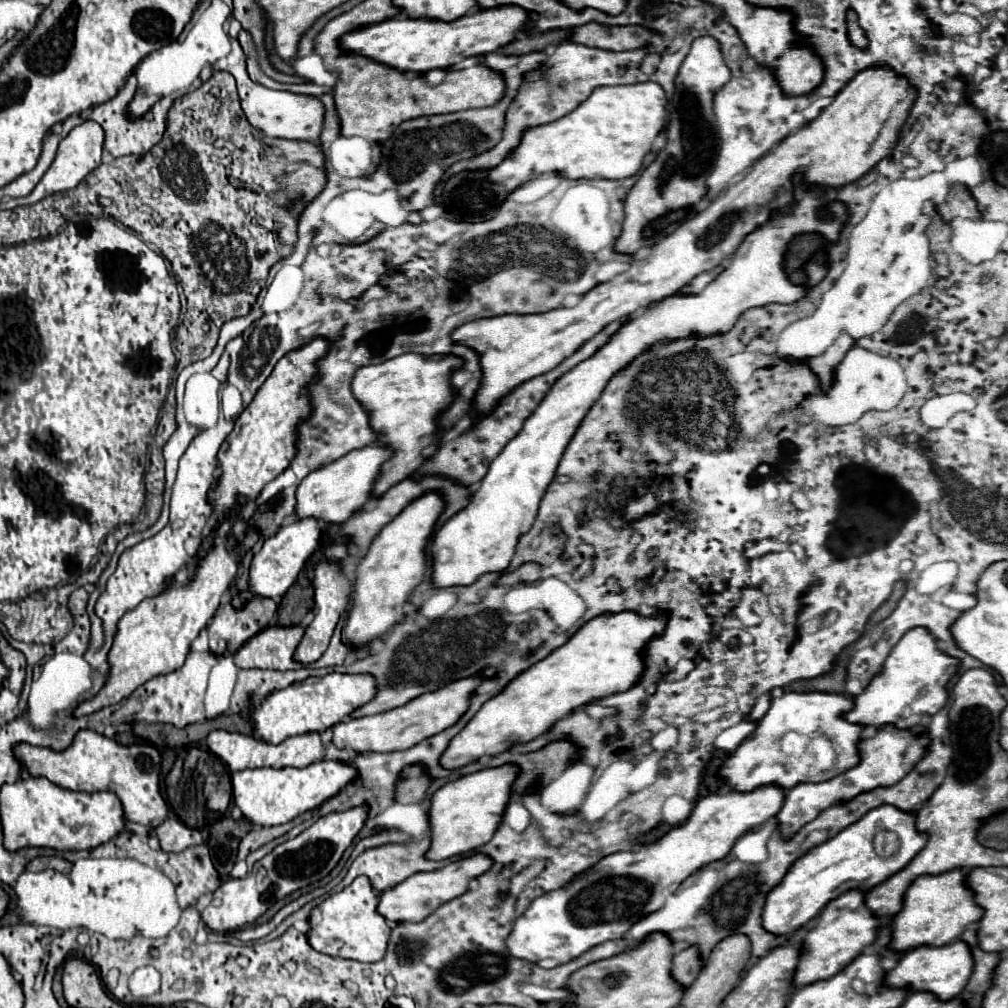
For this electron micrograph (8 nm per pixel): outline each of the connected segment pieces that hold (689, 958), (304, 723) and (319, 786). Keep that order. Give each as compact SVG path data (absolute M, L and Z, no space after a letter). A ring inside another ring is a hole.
M692 945L678 955L674 955L674 965L672 965L672 975L676 981L680 981L684 987L690 987L692 981L698 977L702 969L702 959L698 953L698 947Z
M328 673L324 677L308 677L286 689L280 689L252 707L250 717L258 735L274 745L288 737L302 735L308 731L326 731L336 723L342 723L354 709L366 705L376 695L374 675L350 675L350 673Z
M316 761L304 769L296 767L260 767L260 769L244 769L232 775L234 787L234 803L240 807L244 817L254 825L282 825L292 821L298 815L304 815L310 809L320 807L326 799L334 797L348 783L354 783L354 767L340 761Z

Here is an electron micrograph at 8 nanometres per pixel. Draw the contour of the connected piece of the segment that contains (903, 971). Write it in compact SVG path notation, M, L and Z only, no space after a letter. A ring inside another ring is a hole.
M958 939L942 947L914 947L914 951L906 951L898 961L896 969L892 969L886 975L886 985L908 989L912 985L910 991L932 991L938 995L938 999L948 1001L964 991L972 971L974 971L974 957L970 945Z

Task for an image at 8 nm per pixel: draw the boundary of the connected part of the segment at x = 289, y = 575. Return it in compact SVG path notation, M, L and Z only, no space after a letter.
M298 519L286 527L282 527L274 537L266 539L262 549L254 555L254 561L250 565L250 587L246 593L236 595L232 599L234 607L240 607L246 599L252 595L260 597L272 597L278 599L288 591L288 587L298 579L300 571L304 569L304 563L322 547L322 527L318 519Z

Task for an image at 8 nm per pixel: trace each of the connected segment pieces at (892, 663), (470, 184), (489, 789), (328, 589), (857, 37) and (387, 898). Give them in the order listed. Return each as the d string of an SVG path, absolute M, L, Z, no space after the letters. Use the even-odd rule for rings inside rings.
M916 627L908 631L890 651L882 673L878 673L866 691L854 697L854 707L844 715L850 723L882 727L886 723L894 723L896 727L908 729L916 727L928 715L936 715L948 701L948 683L958 673L960 663L958 659L942 653L938 643L930 631L922 631Z
M658 83L606 85L580 103L570 115L528 129L512 157L486 171L458 173L444 183L442 205L450 215L464 221L490 219L506 195L520 183L556 171L568 179L626 179L642 169L654 139L664 129L666 93Z
M504 763L500 767L486 767L472 775L464 775L440 787L432 795L430 807L432 847L426 853L426 857L434 861L450 859L456 855L476 851L484 843L488 843L502 823L502 815L510 801L510 793L518 775L520 767L516 763Z
M320 563L316 565L316 571L314 571L314 619L312 623L306 627L306 633L294 653L294 659L302 661L302 663L314 663L316 659L320 659L320 655L326 651L328 643L330 643L330 637L334 633L334 627L340 619L340 615L346 611L346 605L348 605L348 597L350 597L350 581L346 579L346 575L342 573L340 565L338 563Z
M852 7L846 9L846 29L848 29L848 39L850 39L850 43L854 43L854 47L866 47L868 35L860 27L858 15L854 15L854 9Z
M474 853L470 857L462 857L458 861L452 861L442 869L436 869L430 873L416 873L416 875L408 877L406 881L402 881L400 885L396 885L394 889L388 889L380 895L378 913L390 921L396 921L396 923L404 923L404 921L418 923L418 921L426 919L430 913L434 913L440 905L464 895L470 879L476 879L482 873L486 873L492 867L492 863L494 861L490 855Z

